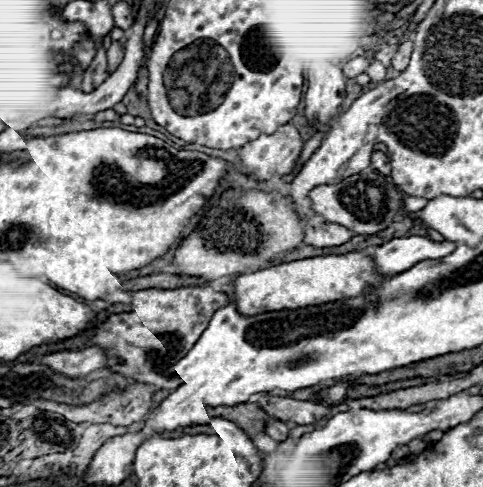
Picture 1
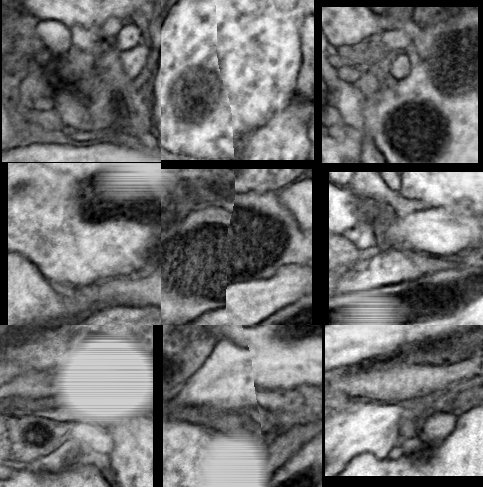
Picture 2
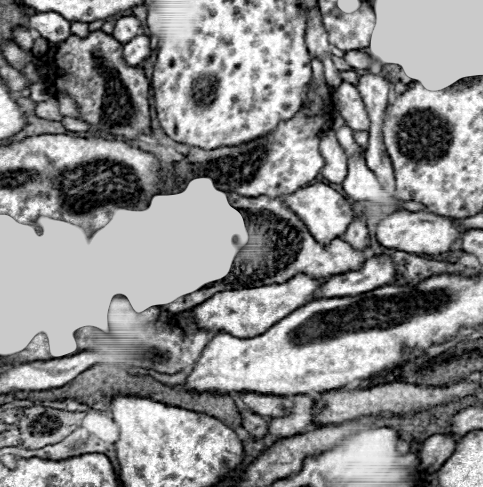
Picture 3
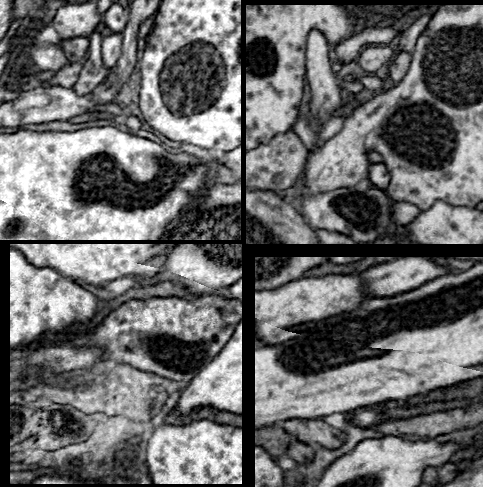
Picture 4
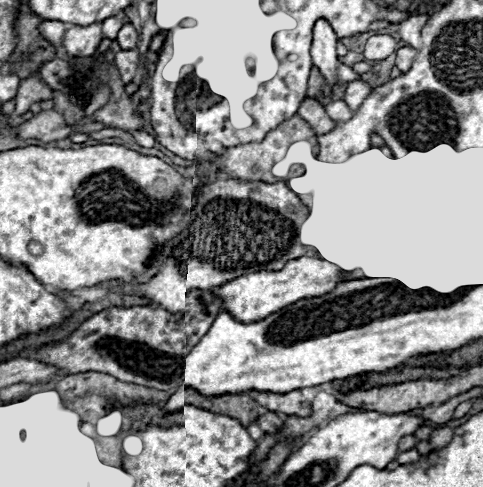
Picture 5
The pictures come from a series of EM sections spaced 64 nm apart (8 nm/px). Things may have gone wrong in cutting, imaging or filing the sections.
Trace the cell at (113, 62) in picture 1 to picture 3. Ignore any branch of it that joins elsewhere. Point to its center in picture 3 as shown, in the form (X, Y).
(137, 51)

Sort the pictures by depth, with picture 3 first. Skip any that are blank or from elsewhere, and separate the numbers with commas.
3, 2, 5, 4, 1

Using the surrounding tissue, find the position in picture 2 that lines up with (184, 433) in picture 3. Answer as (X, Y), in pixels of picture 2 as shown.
(186, 444)

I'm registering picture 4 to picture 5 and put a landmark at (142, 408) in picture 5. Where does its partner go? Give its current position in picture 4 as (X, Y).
(162, 398)

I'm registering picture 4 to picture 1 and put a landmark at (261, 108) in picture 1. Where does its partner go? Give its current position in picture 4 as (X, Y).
(261, 118)

